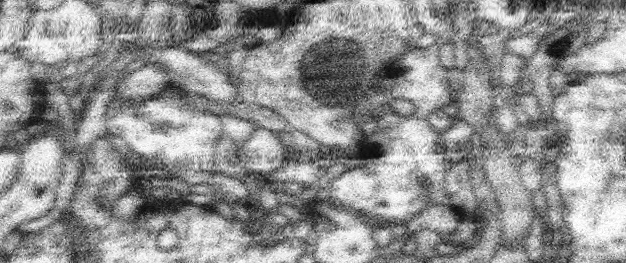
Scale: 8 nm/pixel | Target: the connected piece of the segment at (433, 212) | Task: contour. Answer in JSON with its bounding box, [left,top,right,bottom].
[407,204,458,240]

